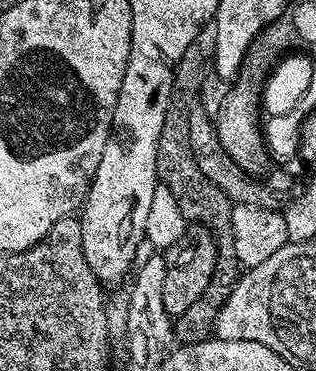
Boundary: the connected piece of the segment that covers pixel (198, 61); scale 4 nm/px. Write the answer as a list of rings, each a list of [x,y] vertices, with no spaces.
[[[207,25],[199,31],[196,41],[192,41],[192,45],[184,49],[184,57],[180,57],[176,65],[172,93],[168,101],[168,113],[164,113],[164,129],[160,129],[158,142],[158,177],[161,186],[170,190],[174,204],[184,218],[195,224],[205,225],[213,231],[218,247],[216,273],[212,273],[212,281],[208,281],[208,289],[204,289],[204,293],[200,293],[200,298],[173,320],[174,337],[179,344],[199,343],[201,339],[211,334],[214,318],[220,313],[224,301],[228,301],[235,283],[240,278],[240,268],[235,257],[235,239],[232,237],[233,204],[226,194],[220,193],[220,189],[204,177],[204,173],[200,173],[192,157],[186,132],[186,119],[190,115],[190,106],[199,98],[198,94],[206,83],[206,67],[208,71],[208,60],[213,54],[214,29],[213,26]]]

